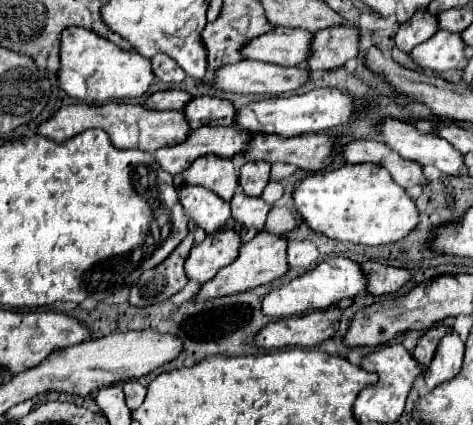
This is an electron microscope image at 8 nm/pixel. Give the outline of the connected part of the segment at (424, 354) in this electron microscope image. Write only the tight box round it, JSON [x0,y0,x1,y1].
[412,325,450,371]

